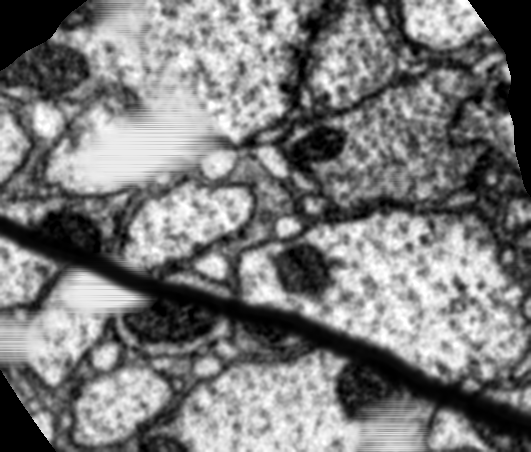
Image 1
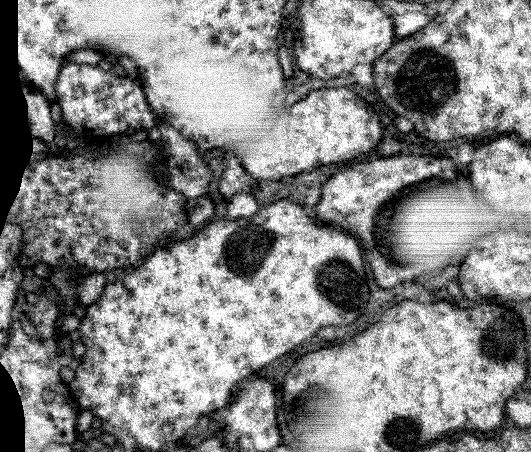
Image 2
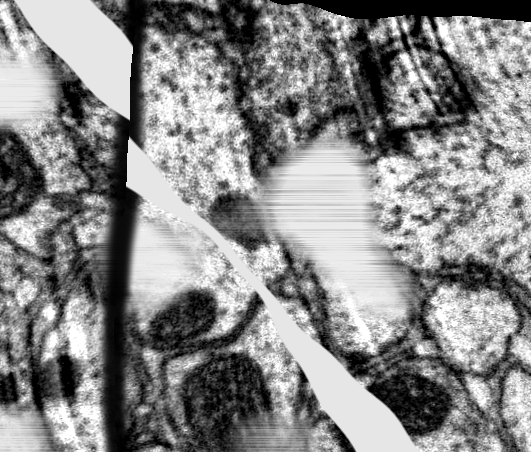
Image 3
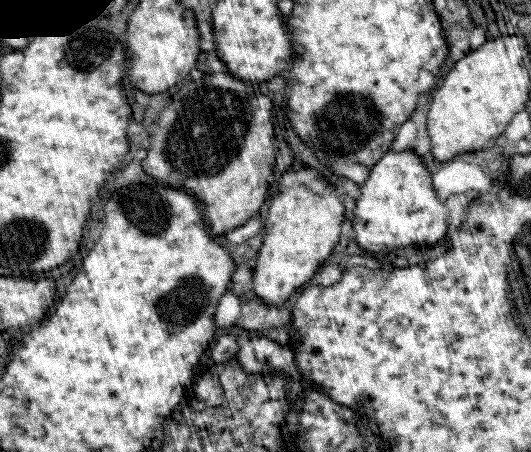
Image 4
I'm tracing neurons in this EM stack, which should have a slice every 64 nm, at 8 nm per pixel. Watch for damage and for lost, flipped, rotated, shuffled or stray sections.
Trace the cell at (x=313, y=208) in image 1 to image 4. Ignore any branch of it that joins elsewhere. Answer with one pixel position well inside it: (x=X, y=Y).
(x=225, y=349)

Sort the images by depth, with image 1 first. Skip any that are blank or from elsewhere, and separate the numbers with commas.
1, 4, 2, 3

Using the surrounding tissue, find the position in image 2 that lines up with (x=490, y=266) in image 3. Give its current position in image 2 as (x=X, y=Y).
(x=275, y=22)

